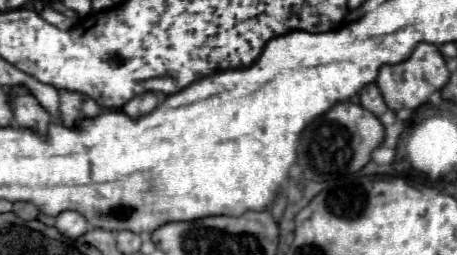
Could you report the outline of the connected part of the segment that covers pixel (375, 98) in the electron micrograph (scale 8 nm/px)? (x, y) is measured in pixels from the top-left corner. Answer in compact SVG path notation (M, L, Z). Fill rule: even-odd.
M370 83L370 85L366 85L362 89L360 105L364 109L368 109L370 113L374 113L376 117L380 117L386 111L386 103L384 103L384 99L382 99L382 95L380 95L380 91L378 91L378 87L374 83Z

